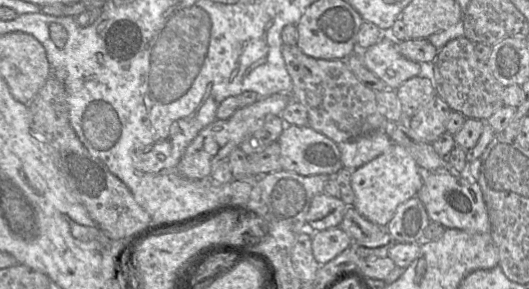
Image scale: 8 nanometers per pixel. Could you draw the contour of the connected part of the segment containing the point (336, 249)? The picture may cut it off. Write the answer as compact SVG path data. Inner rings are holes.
M339 226L316 231L312 236L312 251L316 261L322 265L352 244L352 238Z

